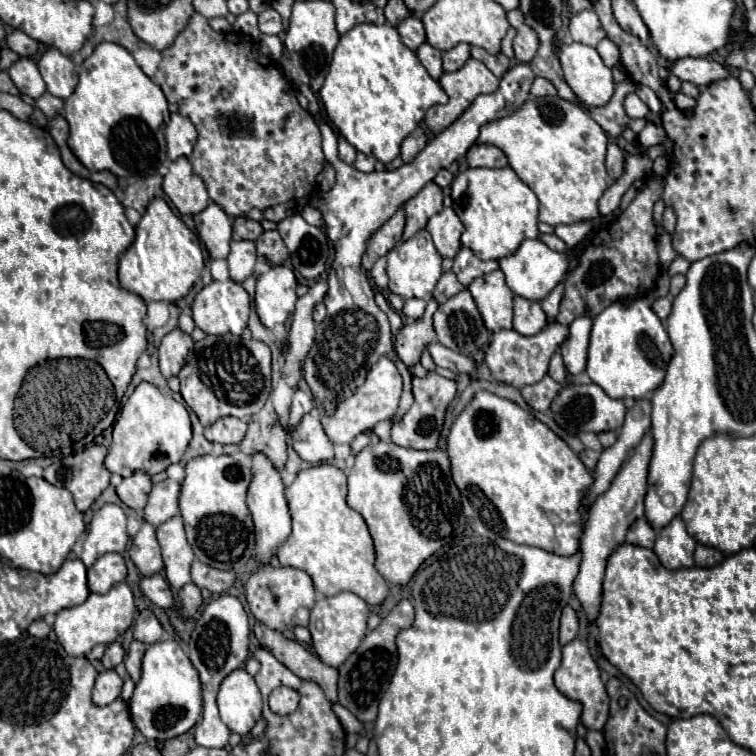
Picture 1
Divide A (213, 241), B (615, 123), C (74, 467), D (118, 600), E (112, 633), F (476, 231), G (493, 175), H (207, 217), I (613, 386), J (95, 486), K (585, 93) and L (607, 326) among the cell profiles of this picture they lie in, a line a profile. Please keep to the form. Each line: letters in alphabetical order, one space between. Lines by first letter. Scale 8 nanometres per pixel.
A H
B
C J
D E
F G
I L
K

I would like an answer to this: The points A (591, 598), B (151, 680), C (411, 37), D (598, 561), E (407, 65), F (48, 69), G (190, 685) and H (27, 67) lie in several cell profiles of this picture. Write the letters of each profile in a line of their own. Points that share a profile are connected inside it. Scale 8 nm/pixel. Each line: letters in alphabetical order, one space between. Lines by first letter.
A D
B G
C
E
F
H

